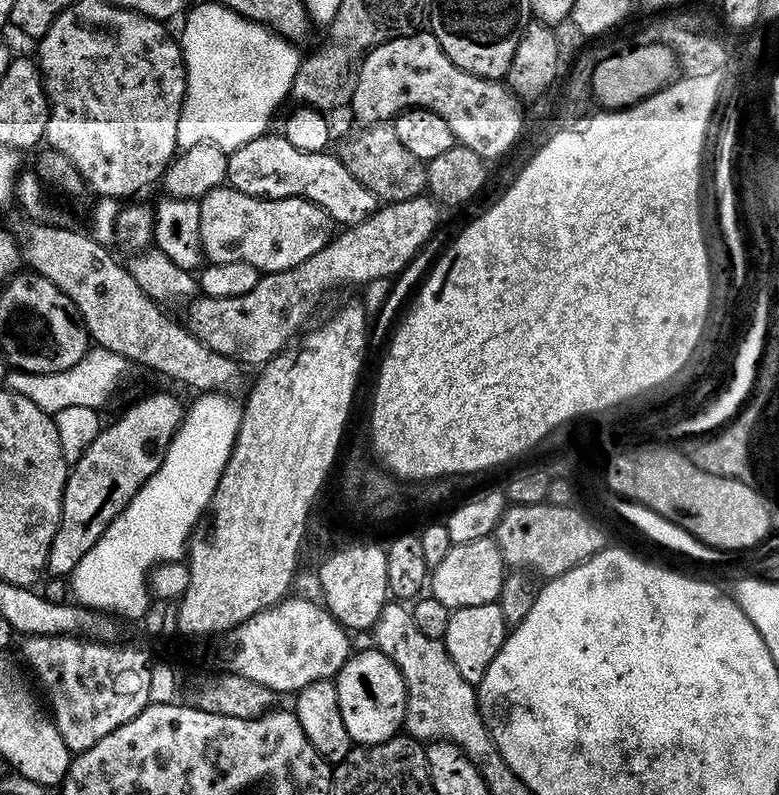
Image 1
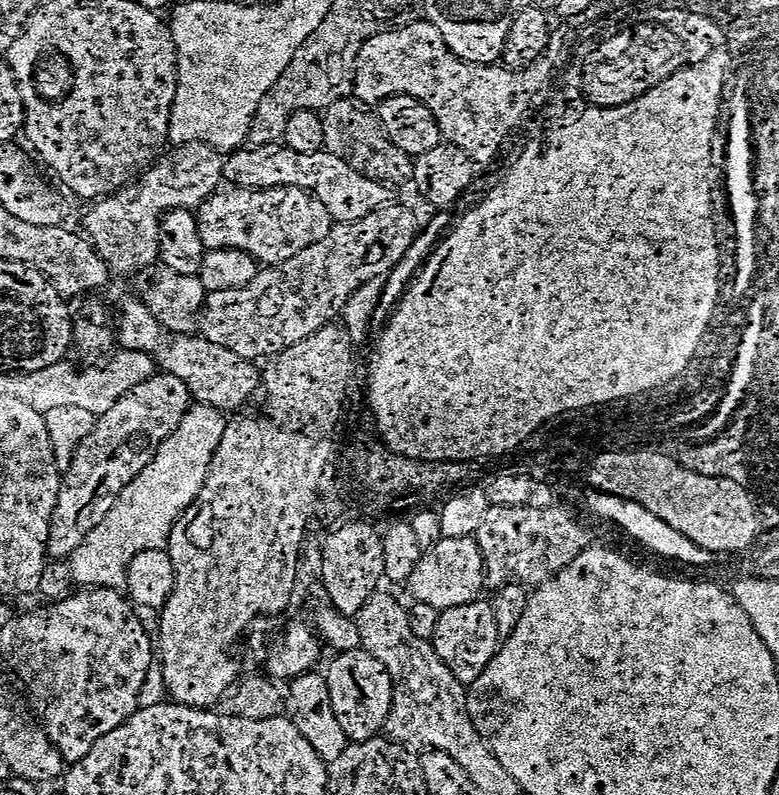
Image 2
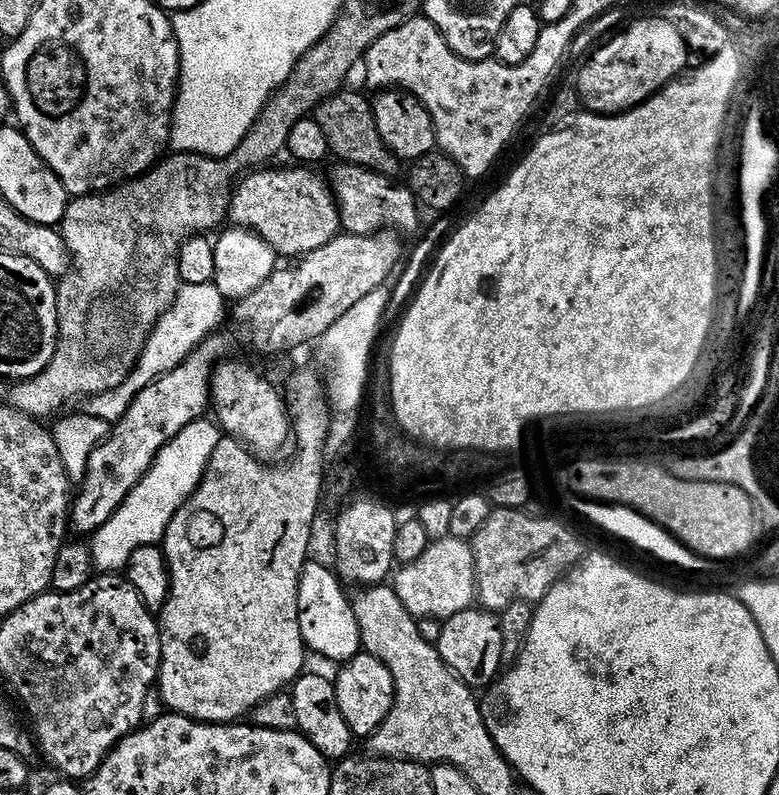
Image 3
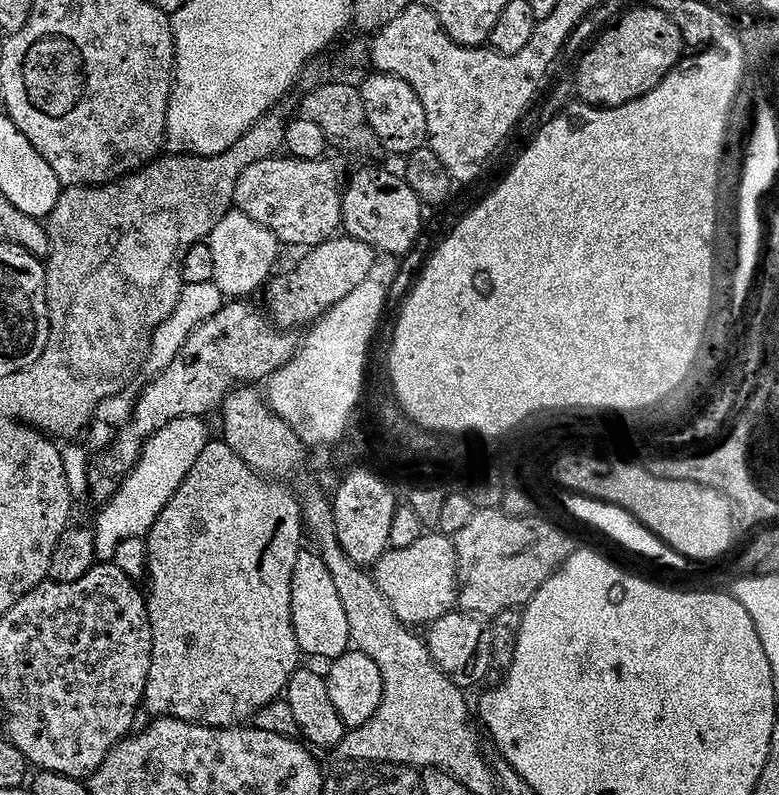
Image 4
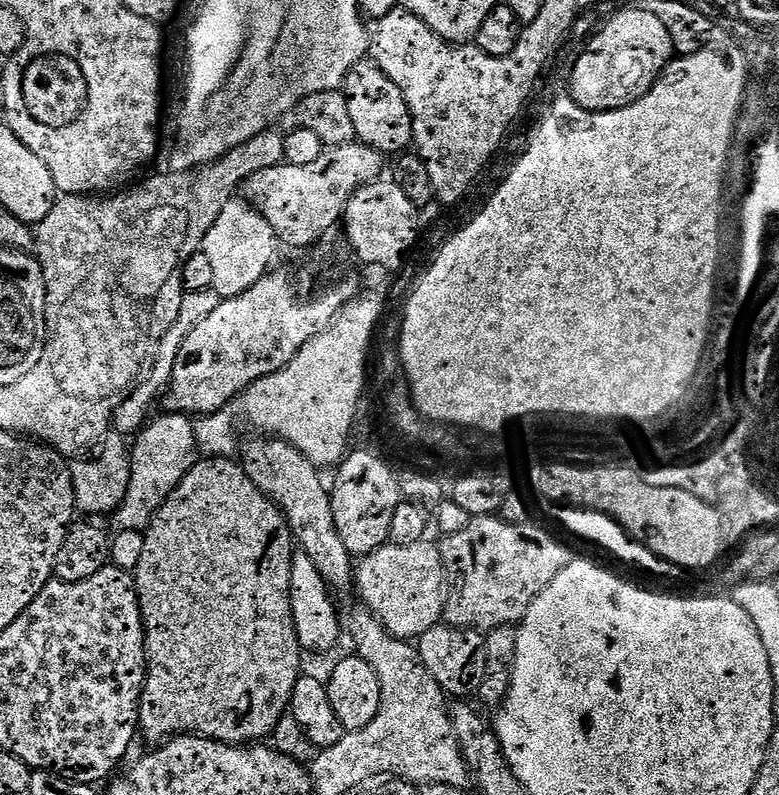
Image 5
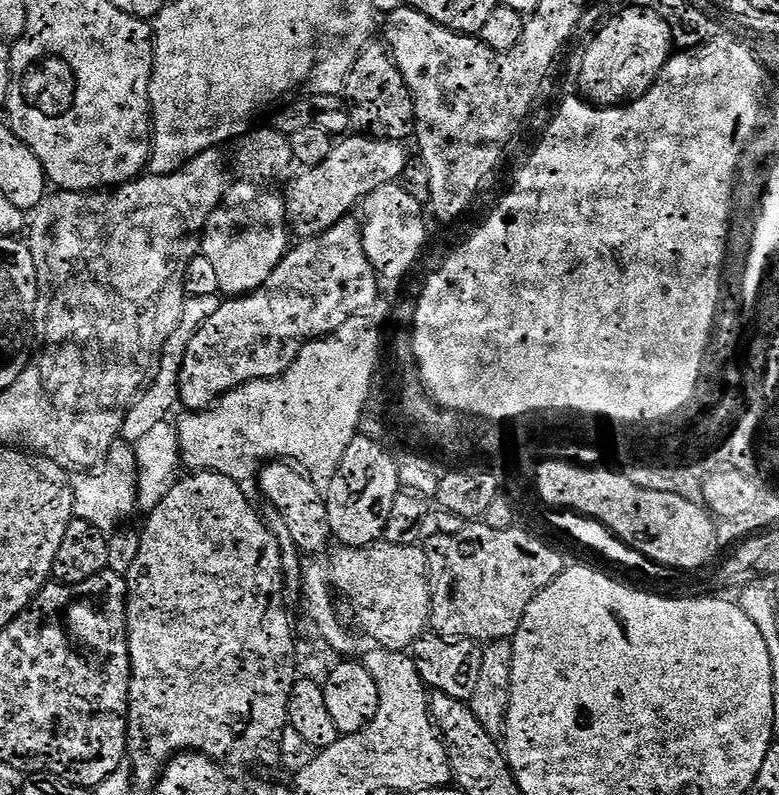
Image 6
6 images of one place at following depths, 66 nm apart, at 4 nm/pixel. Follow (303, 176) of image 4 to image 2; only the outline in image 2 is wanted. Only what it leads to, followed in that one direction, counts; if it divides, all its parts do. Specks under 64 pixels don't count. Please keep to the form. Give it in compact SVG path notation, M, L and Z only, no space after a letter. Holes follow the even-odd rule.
M292 186L266 189L230 188L228 192L203 201L198 208L198 214L198 232L207 251L238 249L270 268L301 257L304 253L323 245L333 235L334 221L327 206L313 193Z

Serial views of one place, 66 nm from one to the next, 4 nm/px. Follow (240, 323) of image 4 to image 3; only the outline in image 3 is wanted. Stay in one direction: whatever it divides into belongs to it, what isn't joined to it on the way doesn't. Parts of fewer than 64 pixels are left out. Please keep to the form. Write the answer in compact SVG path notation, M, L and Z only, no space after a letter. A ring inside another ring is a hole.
M213 334L197 345L180 365L155 377L137 393L108 437L88 455L84 481L80 485L82 492L77 500L75 497L70 508L72 532L93 535L113 516L148 472L162 447L184 427L205 419L210 408L212 370L225 355L223 352L223 338L220 334Z

